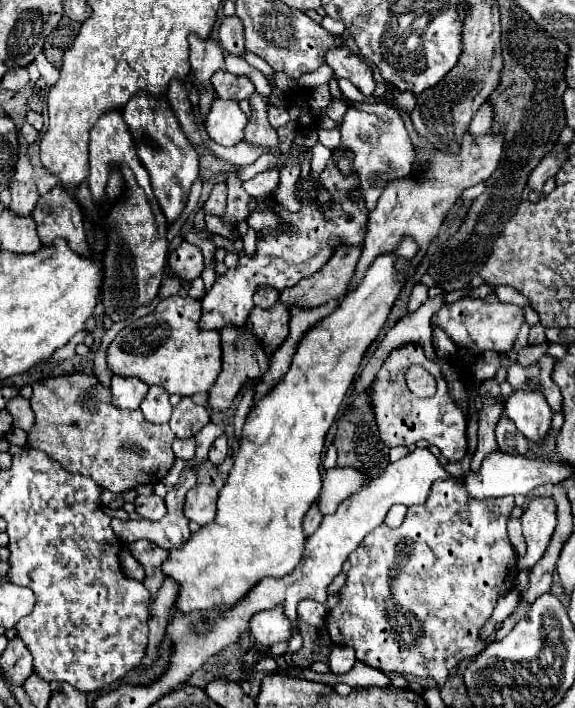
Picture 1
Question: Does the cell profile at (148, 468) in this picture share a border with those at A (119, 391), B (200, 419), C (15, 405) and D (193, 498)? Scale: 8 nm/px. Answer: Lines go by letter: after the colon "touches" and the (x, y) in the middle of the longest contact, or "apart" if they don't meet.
A: touches (118, 407)
B: touches (171, 430)
C: touches (34, 416)
D: apart

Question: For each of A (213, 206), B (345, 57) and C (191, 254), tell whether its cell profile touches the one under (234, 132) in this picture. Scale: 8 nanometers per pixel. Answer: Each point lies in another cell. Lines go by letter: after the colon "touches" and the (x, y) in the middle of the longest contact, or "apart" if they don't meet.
A: apart
B: apart
C: apart

